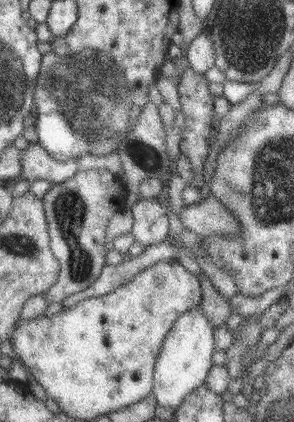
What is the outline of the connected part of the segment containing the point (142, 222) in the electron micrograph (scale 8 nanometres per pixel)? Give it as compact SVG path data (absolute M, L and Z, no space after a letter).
M141 198L131 212L134 216L134 228L131 234L138 244L147 248L166 241L169 236L169 218L167 210L161 206L157 198Z

